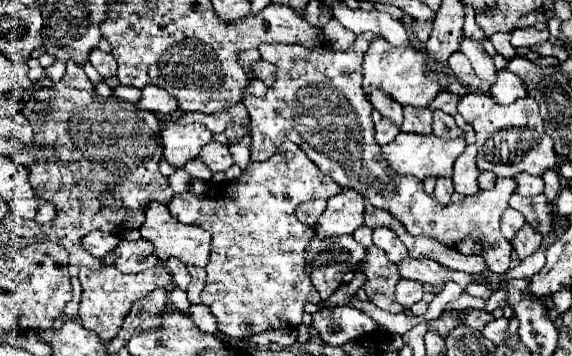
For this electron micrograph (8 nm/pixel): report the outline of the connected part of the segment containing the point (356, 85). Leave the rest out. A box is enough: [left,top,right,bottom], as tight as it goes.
[244,34,518,274]

